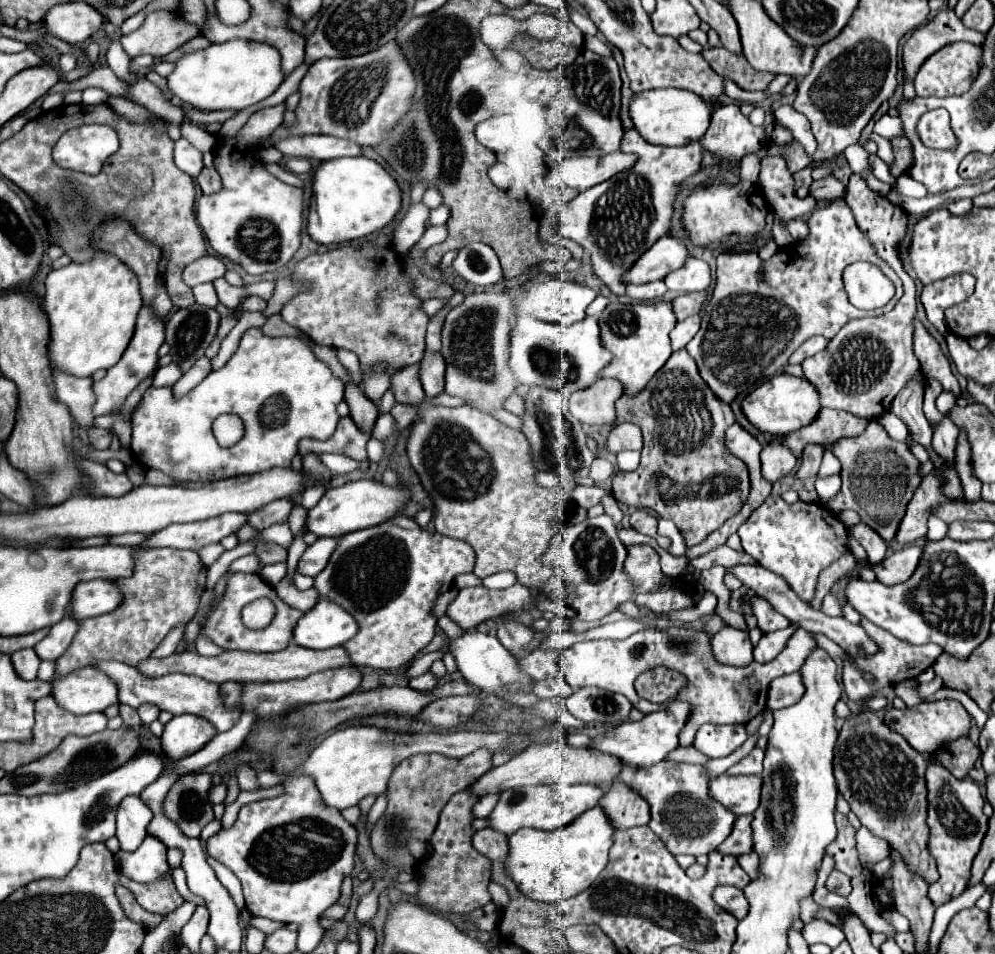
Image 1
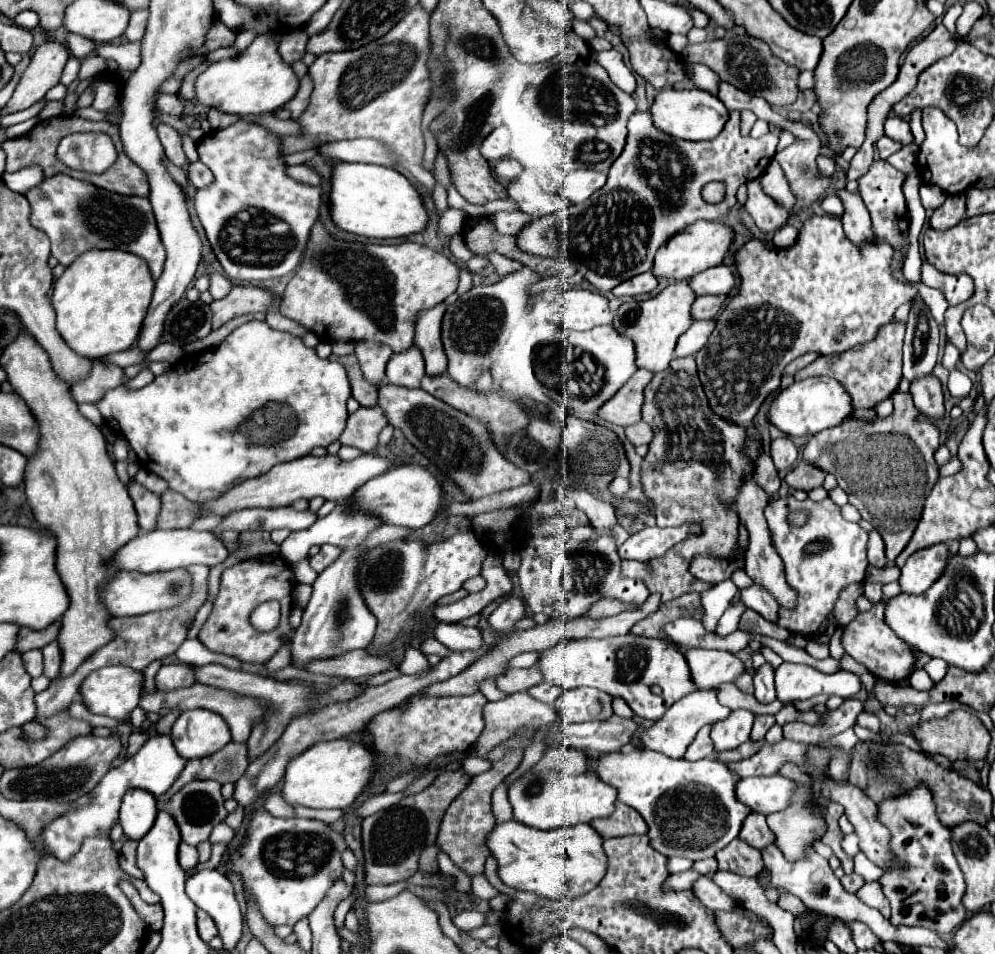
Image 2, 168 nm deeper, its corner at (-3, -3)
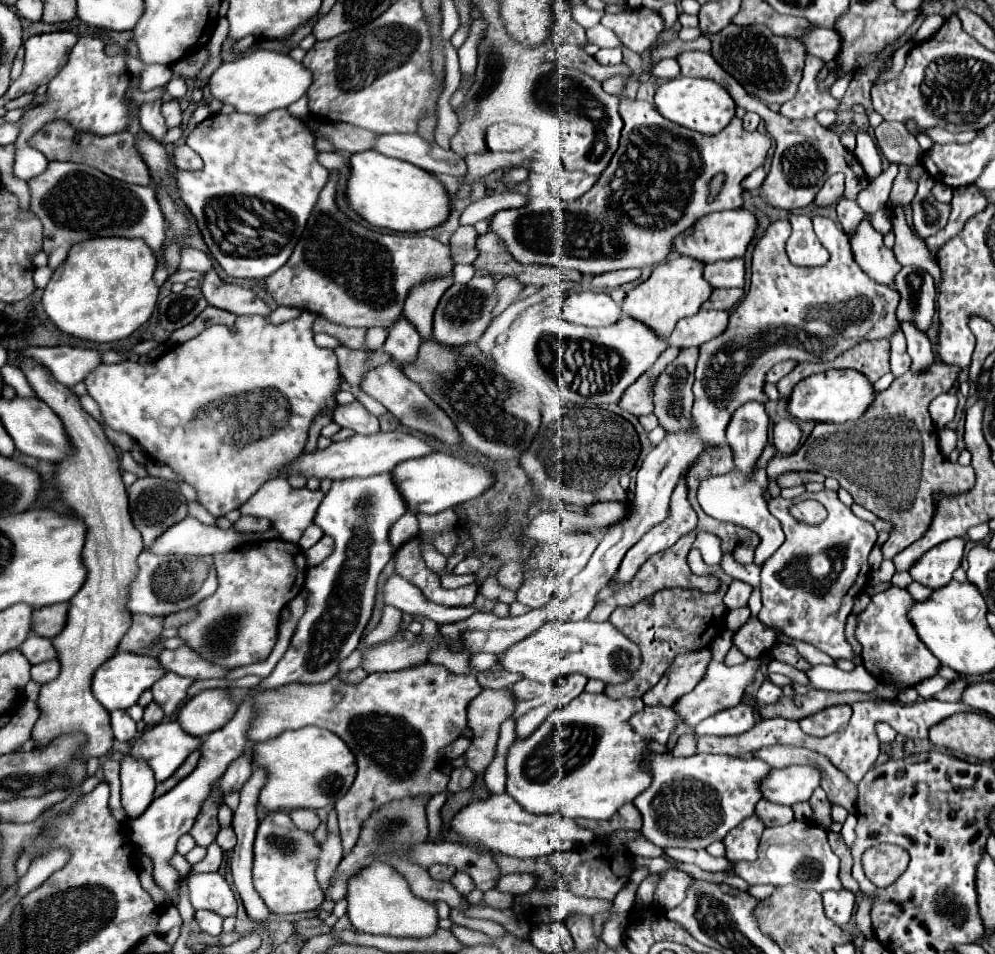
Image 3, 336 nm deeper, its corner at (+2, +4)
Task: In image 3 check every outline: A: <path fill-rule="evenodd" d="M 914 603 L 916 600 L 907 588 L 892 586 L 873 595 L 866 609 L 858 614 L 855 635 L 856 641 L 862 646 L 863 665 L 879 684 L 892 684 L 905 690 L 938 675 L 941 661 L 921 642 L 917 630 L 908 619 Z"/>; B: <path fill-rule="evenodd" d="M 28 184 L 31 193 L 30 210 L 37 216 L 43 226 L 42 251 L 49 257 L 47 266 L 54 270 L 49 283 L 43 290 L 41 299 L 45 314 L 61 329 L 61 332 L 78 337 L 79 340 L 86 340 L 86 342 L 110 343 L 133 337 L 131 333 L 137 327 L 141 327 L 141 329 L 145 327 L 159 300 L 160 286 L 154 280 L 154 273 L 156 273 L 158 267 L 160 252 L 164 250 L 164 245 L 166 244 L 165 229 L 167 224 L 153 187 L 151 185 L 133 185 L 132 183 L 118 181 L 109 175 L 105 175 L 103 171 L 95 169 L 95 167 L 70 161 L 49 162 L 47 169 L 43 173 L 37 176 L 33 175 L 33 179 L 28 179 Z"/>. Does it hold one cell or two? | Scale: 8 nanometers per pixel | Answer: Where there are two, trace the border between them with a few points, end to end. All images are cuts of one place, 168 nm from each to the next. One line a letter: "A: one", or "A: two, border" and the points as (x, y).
A: one
B: two, border (158, 257), (140, 238), (96, 236), (76, 242), (68, 250), (63, 262), (53, 269)

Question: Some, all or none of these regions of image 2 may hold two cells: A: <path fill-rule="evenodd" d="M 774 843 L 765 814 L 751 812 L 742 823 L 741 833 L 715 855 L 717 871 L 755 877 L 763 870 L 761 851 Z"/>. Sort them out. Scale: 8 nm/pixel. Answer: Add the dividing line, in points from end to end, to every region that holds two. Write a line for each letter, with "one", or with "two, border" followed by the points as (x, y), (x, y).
A: two, border (736, 837), (746, 841), (760, 851)

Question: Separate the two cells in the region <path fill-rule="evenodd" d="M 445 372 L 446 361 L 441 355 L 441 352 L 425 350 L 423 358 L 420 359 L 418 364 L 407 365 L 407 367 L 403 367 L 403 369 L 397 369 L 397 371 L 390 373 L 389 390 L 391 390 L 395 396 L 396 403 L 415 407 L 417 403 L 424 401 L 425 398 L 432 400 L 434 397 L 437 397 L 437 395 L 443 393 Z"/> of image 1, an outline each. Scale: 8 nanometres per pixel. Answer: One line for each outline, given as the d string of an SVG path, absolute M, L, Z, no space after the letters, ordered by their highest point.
M425 350L418 365L420 366L419 378L425 390L425 396L428 400L432 400L444 391L446 361L441 352Z
M417 363L407 365L390 373L389 390L395 396L396 403L415 407L426 398L425 390L419 378L420 366Z

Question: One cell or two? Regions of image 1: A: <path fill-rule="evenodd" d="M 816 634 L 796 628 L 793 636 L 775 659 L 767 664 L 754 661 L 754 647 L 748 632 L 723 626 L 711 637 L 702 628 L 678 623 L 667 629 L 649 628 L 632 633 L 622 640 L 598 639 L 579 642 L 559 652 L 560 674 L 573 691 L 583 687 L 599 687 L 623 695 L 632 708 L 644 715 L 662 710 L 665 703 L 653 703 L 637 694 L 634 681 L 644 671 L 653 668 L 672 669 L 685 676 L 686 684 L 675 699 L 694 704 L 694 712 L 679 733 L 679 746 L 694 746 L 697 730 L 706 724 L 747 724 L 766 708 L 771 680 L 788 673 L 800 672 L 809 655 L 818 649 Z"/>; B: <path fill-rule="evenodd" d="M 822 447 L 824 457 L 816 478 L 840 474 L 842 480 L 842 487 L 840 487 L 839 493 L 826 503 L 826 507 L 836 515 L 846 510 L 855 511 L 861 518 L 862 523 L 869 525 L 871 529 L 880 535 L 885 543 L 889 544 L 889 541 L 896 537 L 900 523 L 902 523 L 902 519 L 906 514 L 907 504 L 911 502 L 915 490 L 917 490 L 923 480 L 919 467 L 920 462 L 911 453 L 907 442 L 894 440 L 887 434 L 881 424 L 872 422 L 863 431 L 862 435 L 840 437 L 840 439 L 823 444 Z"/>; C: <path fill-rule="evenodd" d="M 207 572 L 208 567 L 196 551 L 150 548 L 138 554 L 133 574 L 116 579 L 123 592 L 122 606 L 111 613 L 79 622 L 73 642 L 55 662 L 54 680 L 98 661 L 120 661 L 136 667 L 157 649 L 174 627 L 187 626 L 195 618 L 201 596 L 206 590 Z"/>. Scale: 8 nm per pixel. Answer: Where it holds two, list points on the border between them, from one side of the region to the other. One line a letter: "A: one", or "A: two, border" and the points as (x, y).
A: two, border (712, 637), (709, 640), (711, 655), (718, 662), (734, 666), (745, 666), (753, 659)
B: two, border (824, 450), (828, 450), (839, 461), (840, 473)
C: one

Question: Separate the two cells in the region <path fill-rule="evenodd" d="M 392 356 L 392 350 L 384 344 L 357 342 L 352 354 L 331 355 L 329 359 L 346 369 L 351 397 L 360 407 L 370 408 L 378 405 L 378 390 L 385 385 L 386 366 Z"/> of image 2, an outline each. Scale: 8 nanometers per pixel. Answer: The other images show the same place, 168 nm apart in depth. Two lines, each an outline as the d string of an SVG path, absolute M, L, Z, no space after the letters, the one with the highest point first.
M357 342L353 354L368 383L376 387L385 385L386 366L393 356L390 347L372 342Z
M353 353L347 356L331 355L329 359L342 364L346 369L351 387L351 397L357 400L360 407L370 408L378 405L379 387L373 386L364 379L356 355Z

